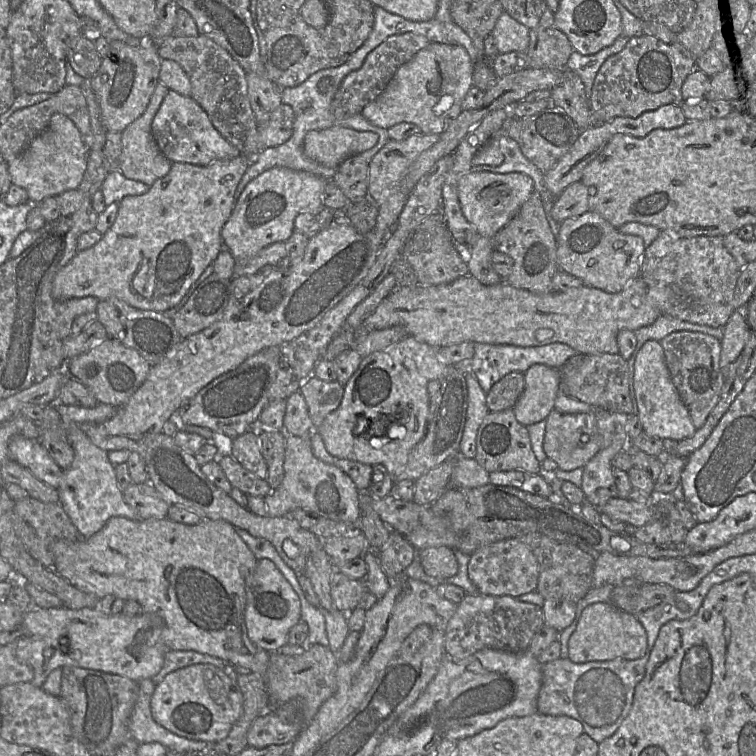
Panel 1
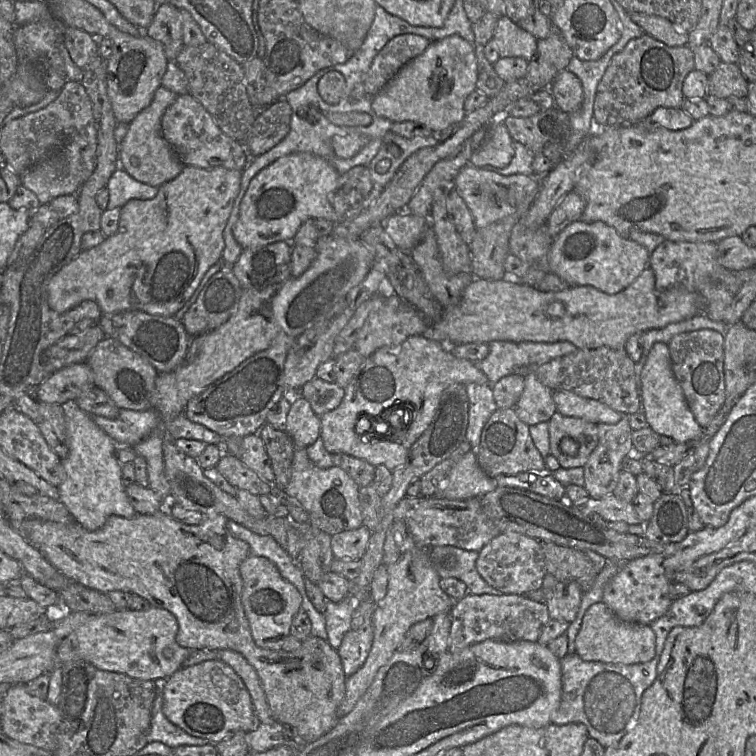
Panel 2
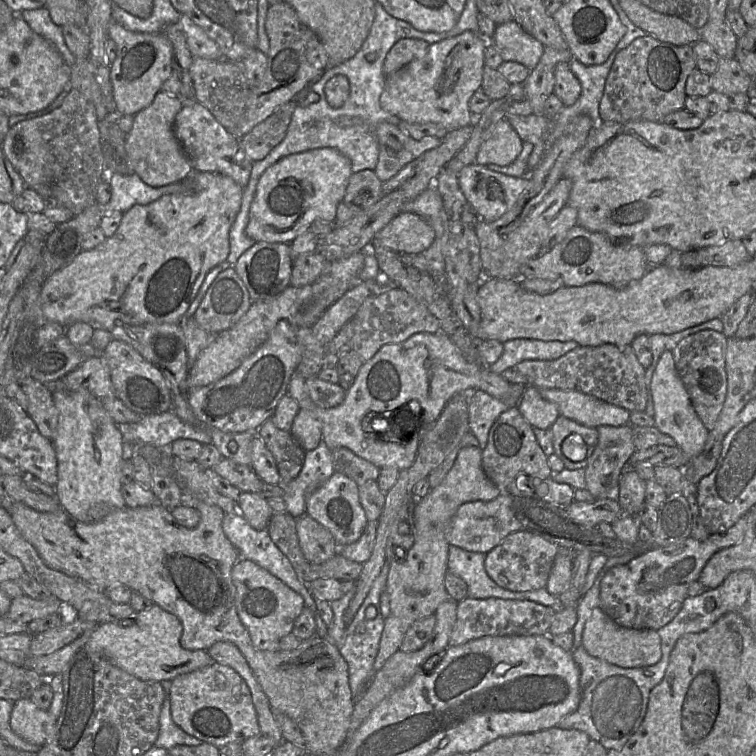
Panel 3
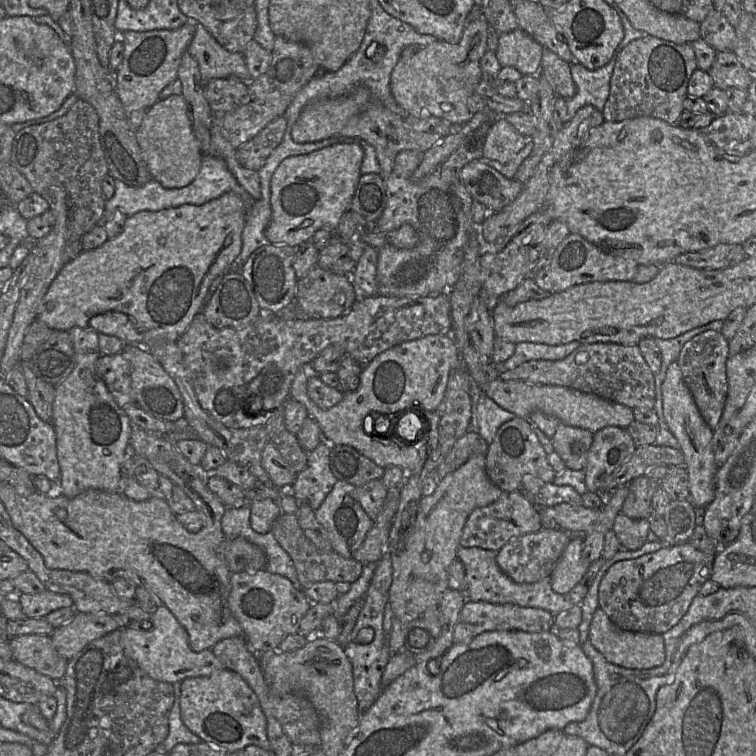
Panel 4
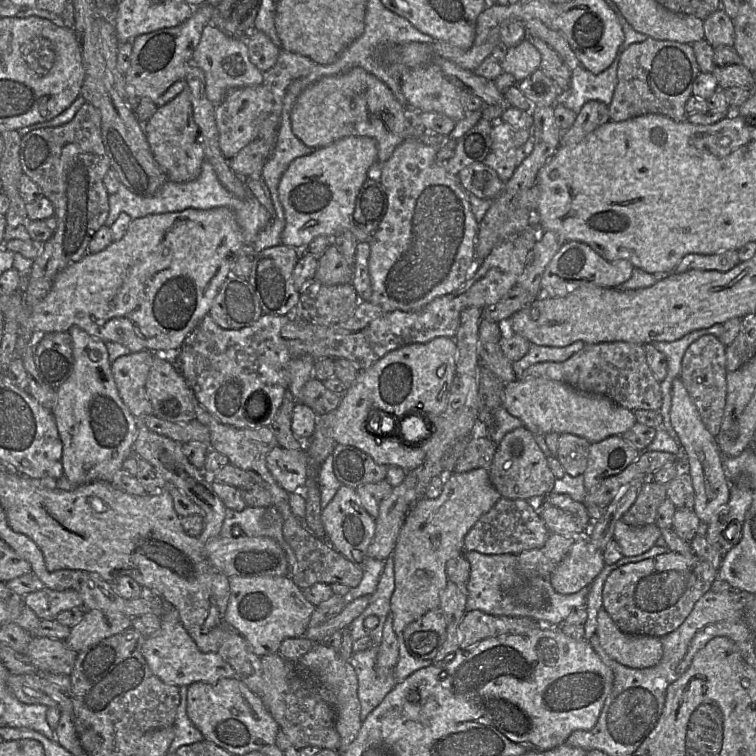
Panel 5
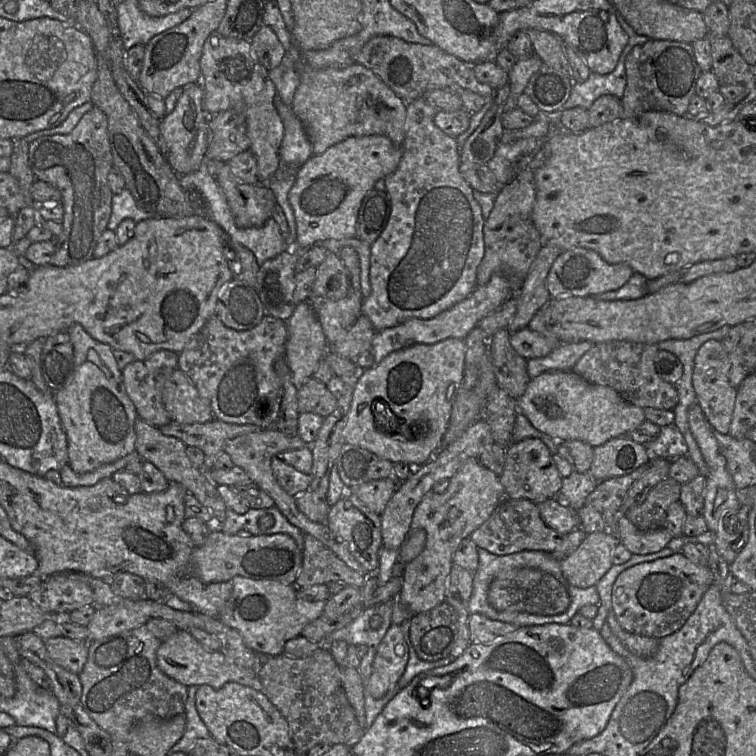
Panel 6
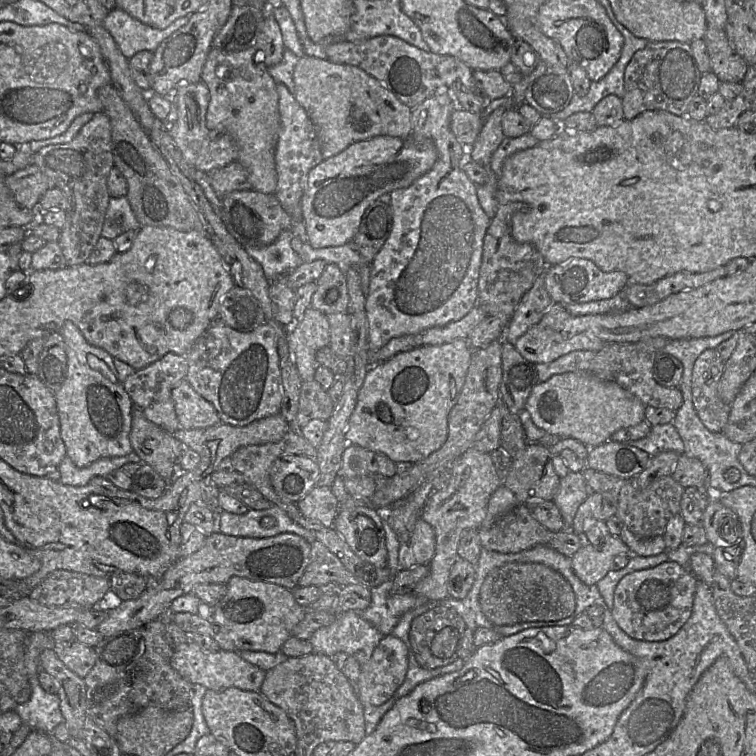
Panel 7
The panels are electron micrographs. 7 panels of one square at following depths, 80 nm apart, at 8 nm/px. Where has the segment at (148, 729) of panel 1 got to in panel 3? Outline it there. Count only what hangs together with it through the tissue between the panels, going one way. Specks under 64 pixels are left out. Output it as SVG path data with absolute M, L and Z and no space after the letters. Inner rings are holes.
M166 695L160 717L160 731L155 745L169 750L176 745L199 745L202 741L178 726L171 716L170 698Z

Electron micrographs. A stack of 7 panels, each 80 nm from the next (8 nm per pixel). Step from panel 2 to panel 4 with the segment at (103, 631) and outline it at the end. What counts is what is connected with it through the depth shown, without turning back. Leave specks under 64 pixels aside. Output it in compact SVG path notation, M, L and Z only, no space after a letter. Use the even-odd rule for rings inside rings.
M158 606L151 613L151 622L152 628L150 630L120 629L121 645L125 654L133 659L151 678L175 684L190 677L208 676L225 668L211 649L200 652L191 649L186 630L165 606Z

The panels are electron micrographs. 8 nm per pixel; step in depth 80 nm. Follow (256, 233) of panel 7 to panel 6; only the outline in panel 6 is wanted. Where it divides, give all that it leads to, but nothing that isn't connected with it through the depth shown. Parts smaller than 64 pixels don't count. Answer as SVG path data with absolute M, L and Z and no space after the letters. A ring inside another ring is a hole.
M208 162L213 165L213 175L226 196L236 226L259 227L272 218L277 202L267 185L242 183L231 174L227 163Z

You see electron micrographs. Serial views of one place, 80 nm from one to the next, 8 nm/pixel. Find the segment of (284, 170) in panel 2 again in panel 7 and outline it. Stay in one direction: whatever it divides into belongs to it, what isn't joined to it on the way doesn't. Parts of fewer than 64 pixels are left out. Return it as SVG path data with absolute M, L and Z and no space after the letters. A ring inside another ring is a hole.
M381 135L352 143L342 152L324 159L309 172L301 199L309 244L322 248L351 242L372 202L394 190L409 187L433 167L437 158L437 149L431 140Z

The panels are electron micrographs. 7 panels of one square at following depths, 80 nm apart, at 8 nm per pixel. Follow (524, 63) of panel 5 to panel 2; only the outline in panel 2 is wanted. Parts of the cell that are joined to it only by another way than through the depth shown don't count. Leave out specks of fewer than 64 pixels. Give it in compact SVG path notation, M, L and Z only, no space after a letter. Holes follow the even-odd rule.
M507 15L498 18L493 41L500 57L521 57L530 61L537 52L537 40Z

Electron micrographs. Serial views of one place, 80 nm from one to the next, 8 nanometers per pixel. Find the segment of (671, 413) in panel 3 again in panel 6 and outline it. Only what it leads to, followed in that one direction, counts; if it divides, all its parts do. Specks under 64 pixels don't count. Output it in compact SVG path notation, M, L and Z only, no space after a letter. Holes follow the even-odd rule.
M698 402L690 407L688 411L688 422L690 431L696 440L707 465L707 474L702 475L705 477L705 502L702 516L705 519L708 530L715 536L718 532L720 532L720 526L718 523L723 515L725 515L723 512L724 510L730 510L728 511L728 515L730 517L729 519L734 527L739 529L739 521L736 513L740 507L740 503L736 497L736 488L730 474L726 469L726 459L720 453L717 442L713 437L712 433L714 432L714 429L707 421Z

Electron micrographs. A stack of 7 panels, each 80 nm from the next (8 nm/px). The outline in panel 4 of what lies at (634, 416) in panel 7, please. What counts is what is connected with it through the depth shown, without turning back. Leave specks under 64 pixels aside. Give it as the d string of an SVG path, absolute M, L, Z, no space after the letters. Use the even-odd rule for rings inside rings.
M500 377L484 384L482 392L500 407L514 413L517 417L528 419L534 411L556 417L561 423L587 429L594 434L599 430L616 426L626 429L634 420L633 409L606 400L592 393L556 385L538 385L524 381L505 381Z

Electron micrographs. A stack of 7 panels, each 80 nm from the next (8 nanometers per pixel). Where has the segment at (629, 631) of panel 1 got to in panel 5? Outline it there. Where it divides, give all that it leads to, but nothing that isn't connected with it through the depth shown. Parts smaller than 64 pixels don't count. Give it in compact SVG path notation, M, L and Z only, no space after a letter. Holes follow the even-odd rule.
M603 608L597 614L596 635L607 655L630 668L653 667L663 656L661 637L626 634Z

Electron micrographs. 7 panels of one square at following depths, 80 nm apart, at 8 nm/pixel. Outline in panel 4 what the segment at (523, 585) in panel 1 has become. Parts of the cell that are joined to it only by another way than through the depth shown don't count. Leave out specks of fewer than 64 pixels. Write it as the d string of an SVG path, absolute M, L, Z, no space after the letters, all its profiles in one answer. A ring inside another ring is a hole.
M542 528L535 533L525 534L510 540L499 551L496 561L500 569L519 584L535 583L550 578L553 568L561 557L572 535L561 529Z

